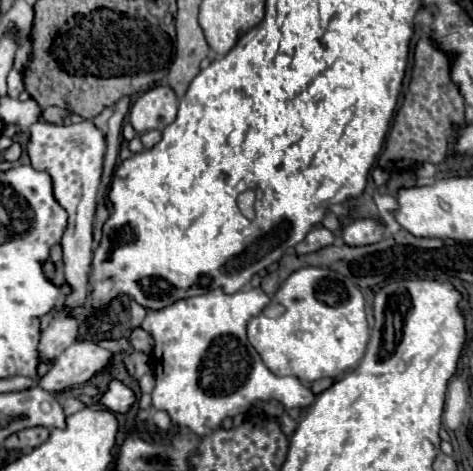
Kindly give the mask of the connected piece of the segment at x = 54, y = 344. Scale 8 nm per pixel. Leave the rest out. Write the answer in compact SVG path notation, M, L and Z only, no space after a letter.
M65 313L53 315L47 329L41 333L39 341L39 365L37 365L37 379L41 379L49 369L55 357L59 357L69 345L75 343L79 323Z

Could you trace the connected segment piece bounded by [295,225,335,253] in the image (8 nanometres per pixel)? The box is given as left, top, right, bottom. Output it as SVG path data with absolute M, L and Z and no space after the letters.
M317 225L317 227L313 227L313 229L307 233L307 237L295 247L295 251L297 251L297 253L313 253L313 251L319 251L319 249L331 245L333 239L335 239L335 237L333 237L333 233L331 233L329 229L325 229L323 225Z

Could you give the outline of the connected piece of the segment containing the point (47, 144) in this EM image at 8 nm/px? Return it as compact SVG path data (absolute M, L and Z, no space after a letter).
M83 119L79 123L61 125L61 127L45 123L45 121L37 121L35 125L31 125L31 137L27 141L31 167L51 175L55 199L69 215L67 229L61 239L63 261L65 261L65 281L73 287L73 293L67 297L67 307L83 305L87 301L87 275L89 275L91 251L93 251L91 223L93 223L97 191L99 191L101 175L103 175L105 149L107 149L105 133L93 123L93 119Z

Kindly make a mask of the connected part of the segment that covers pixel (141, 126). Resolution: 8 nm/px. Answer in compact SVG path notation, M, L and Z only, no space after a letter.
M155 85L133 103L129 121L135 127L137 135L143 135L151 129L161 131L175 121L177 103L179 99L169 85Z

